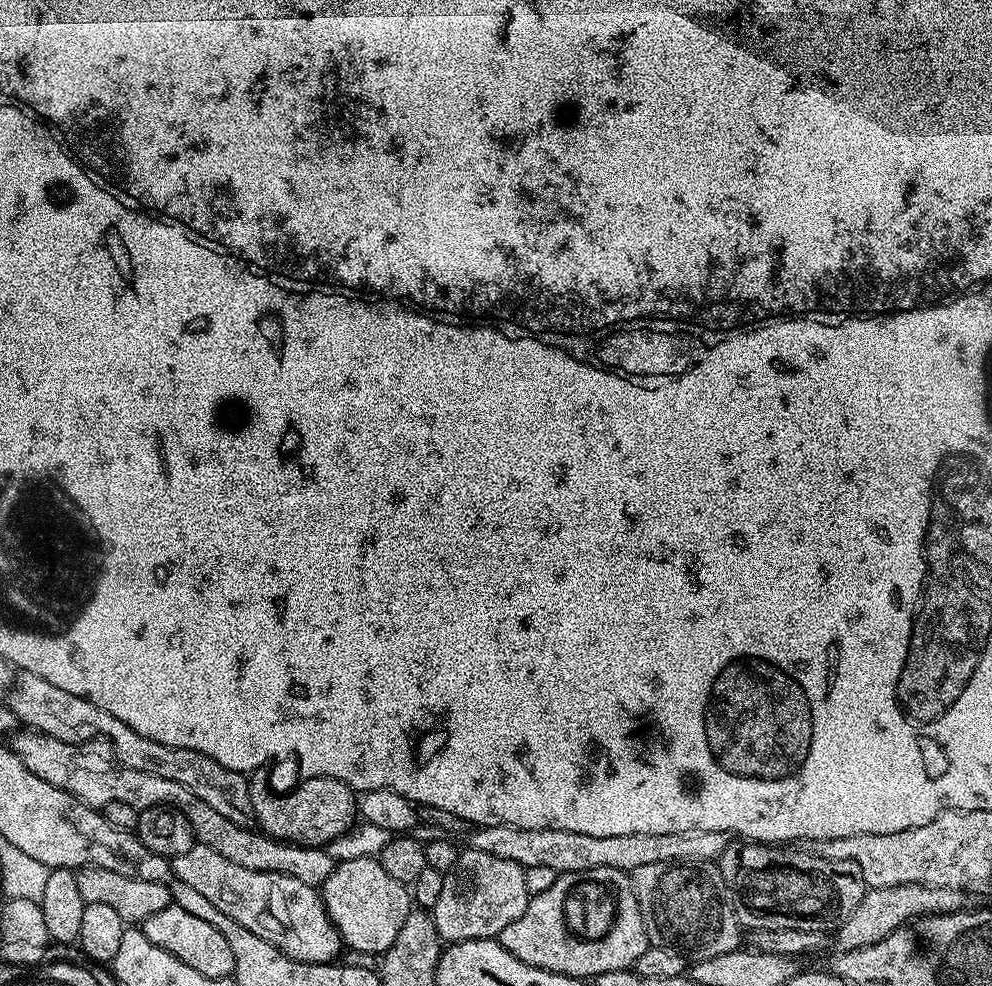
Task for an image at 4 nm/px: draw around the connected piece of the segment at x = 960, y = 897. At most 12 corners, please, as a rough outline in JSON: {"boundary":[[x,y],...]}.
{"boundary":[[907,884],[865,891],[834,932],[866,950],[921,916],[961,911],[959,888]]}

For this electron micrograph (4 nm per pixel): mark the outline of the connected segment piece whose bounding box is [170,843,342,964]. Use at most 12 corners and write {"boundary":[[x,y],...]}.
{"boundary":[[210,846],[172,874],[291,960],[331,964],[323,895]]}

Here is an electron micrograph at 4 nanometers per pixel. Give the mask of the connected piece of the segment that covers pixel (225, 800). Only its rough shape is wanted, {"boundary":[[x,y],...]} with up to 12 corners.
{"boundary":[[21,675],[6,703],[25,729],[84,746],[105,736],[122,767],[186,786],[253,827],[245,773],[162,746],[126,722]]}

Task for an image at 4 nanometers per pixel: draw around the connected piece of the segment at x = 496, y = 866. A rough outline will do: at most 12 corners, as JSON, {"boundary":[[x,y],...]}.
{"boundary":[[471,847],[430,907],[441,941],[490,940],[522,918],[518,862]]}

